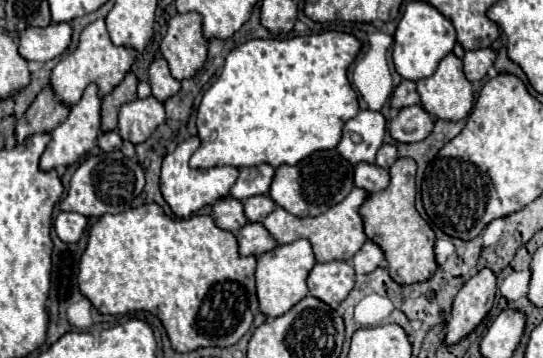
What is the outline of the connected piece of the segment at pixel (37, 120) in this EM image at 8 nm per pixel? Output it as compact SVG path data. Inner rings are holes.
M44 88L36 100L30 104L26 114L16 124L16 142L24 142L24 138L32 134L52 132L60 122L66 120L68 108L54 100L52 88Z

